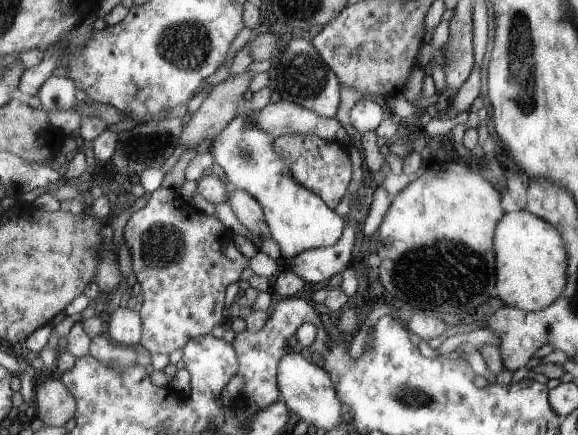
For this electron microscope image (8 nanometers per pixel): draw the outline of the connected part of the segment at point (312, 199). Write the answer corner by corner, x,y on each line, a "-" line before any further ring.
259,111
234,118
216,135
212,157
222,167
231,188
250,193
263,207
272,239
278,243
282,259
292,259
302,251
325,248
338,243
348,221
334,212
316,192
294,179
289,163
277,151
275,138
257,127

